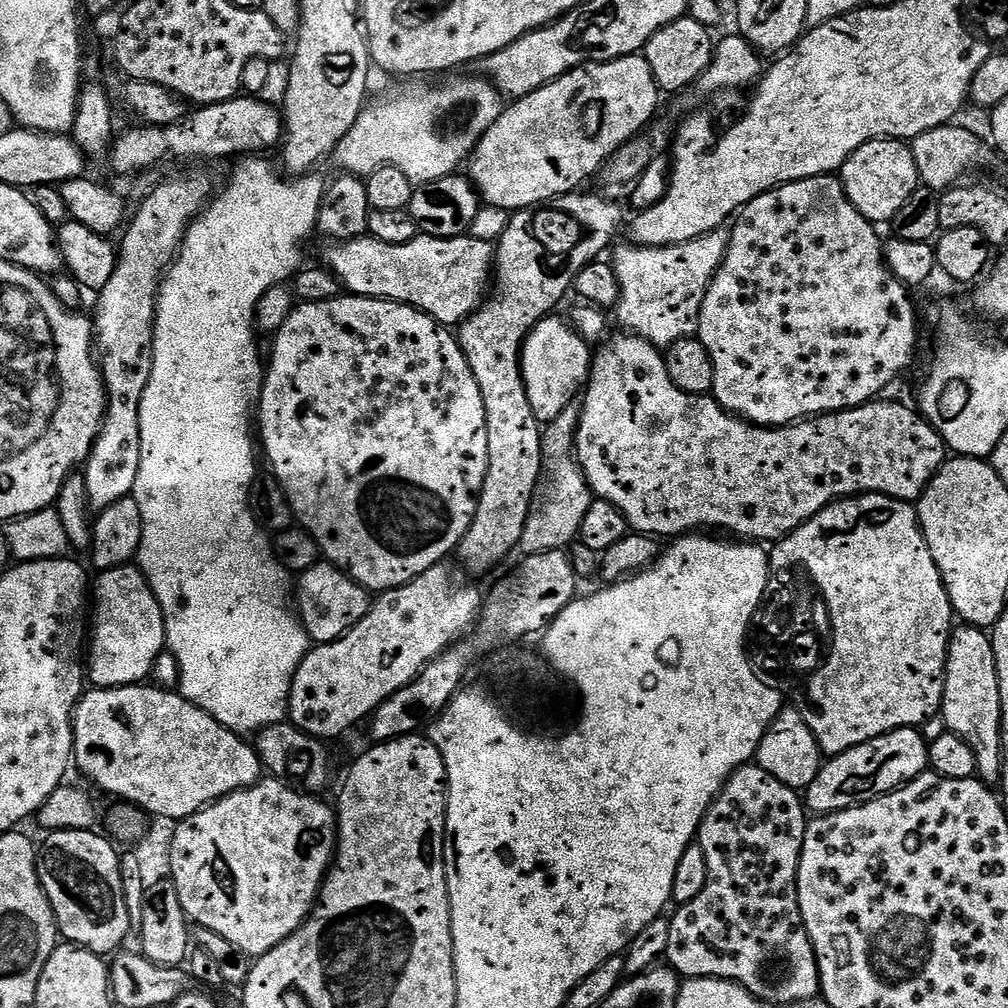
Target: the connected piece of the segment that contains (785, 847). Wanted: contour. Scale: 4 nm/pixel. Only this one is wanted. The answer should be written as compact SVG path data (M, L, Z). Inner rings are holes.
M749 762L744 767L739 768L733 776L724 784L723 790L718 793L714 803L704 814L704 820L700 824L698 842L702 846L702 854L706 854L706 870L708 871L708 881L698 894L690 902L679 905L676 913L670 916L670 942L666 953L667 967L684 978L695 978L697 980L732 980L740 984L751 996L758 1000L763 1000L765 1005L772 1004L804 1004L807 1000L812 1000L821 995L820 991L820 968L816 964L816 952L812 949L812 943L808 937L808 931L804 925L804 919L800 913L800 903L798 902L798 890L796 889L796 879L798 878L798 866L800 865L800 855L804 845L804 835L808 829L810 816L806 811L805 801L797 789L786 786L774 778L774 774L766 774L760 765Z

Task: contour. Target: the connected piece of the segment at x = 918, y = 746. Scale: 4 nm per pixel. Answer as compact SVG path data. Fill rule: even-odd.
M899 728L831 757L806 790L807 807L816 814L841 812L904 787L929 771L928 746L917 729Z

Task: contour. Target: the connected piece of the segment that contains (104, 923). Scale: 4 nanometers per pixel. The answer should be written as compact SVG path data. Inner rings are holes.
M89 830L87 832L50 832L47 833L44 848L39 849L38 852L38 867L40 870L40 881L42 886L46 890L48 895L48 901L50 906L54 910L56 915L56 926L59 932L59 935L63 937L65 941L69 944L77 944L79 948L88 948L91 952L99 952L101 954L109 954L108 952L115 953L120 943L127 938L128 935L133 931L130 926L130 914L126 910L126 898L124 897L124 887L122 886L122 878L120 877L120 858L121 853L116 852L117 845L113 843L107 835L99 836L99 831Z

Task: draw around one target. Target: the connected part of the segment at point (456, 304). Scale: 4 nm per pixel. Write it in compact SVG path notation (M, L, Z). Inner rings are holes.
M417 234L405 244L391 244L361 236L358 240L332 242L324 252L323 263L351 295L371 296L378 300L397 300L425 312L429 318L445 326L459 326L480 307L485 295L484 284L489 283L494 272L494 248L487 240L479 240L470 234L454 238L434 238Z

